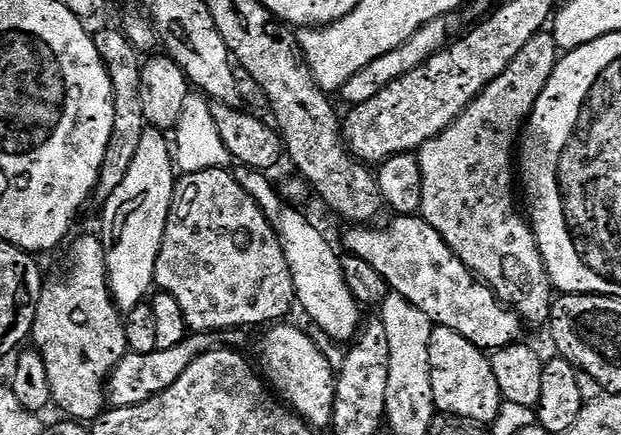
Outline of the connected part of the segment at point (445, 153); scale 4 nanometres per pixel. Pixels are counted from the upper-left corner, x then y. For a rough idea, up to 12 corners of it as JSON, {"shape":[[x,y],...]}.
{"shape":[[536,35],[418,148],[420,215],[525,324],[554,288],[512,196]]}

